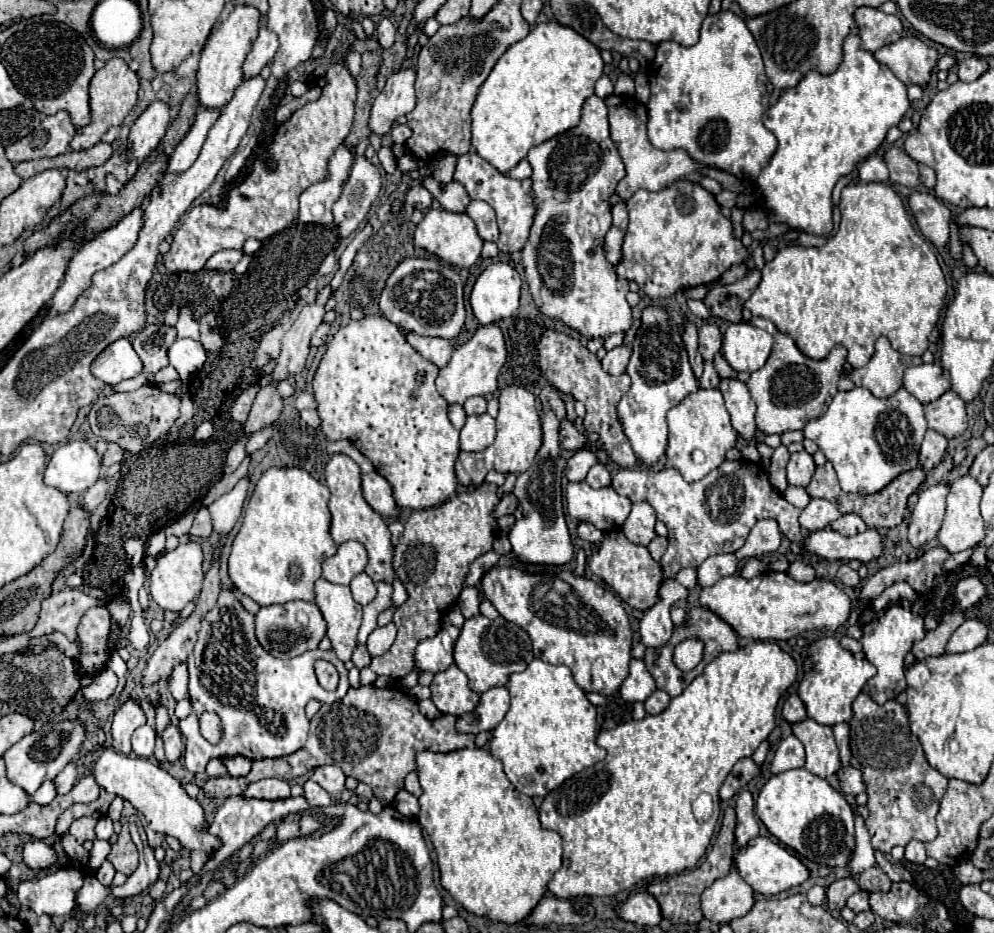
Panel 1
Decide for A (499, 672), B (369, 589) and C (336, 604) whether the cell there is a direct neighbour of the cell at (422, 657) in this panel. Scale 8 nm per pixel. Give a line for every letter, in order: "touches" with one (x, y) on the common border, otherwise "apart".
A: touches (453, 647)
B: apart
C: apart

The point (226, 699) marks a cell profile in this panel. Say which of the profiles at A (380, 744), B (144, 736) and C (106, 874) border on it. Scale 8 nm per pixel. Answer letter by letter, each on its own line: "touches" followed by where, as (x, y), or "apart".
A: touches (289, 754)
B: apart
C: apart

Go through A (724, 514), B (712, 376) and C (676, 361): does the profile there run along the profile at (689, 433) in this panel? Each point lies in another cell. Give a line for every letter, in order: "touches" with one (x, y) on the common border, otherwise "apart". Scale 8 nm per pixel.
A: touches (692, 481)
B: touches (708, 388)
C: touches (666, 421)

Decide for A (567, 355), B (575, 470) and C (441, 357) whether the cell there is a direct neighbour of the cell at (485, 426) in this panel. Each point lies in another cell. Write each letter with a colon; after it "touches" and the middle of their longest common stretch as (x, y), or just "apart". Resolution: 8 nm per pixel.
A: apart
B: apart
C: apart

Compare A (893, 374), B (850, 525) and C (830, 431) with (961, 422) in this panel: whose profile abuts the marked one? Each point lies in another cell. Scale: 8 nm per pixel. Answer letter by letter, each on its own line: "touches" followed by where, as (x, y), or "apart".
A: apart
B: apart
C: touches (924, 416)

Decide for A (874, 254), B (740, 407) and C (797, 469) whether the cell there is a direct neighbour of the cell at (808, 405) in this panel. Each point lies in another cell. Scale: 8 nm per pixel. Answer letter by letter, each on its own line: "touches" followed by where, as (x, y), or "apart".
A: touches (797, 346)
B: touches (754, 406)
C: apart

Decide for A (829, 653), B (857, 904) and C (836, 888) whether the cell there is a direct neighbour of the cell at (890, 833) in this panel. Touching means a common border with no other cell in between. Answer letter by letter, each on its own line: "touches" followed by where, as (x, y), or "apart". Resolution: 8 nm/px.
A: touches (852, 707)
B: apart
C: apart

